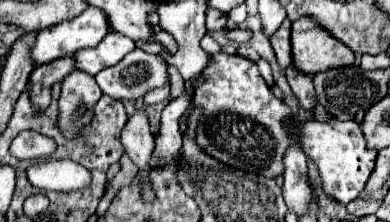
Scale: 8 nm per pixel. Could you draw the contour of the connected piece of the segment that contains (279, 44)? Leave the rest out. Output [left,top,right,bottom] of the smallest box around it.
[270,18,292,70]

